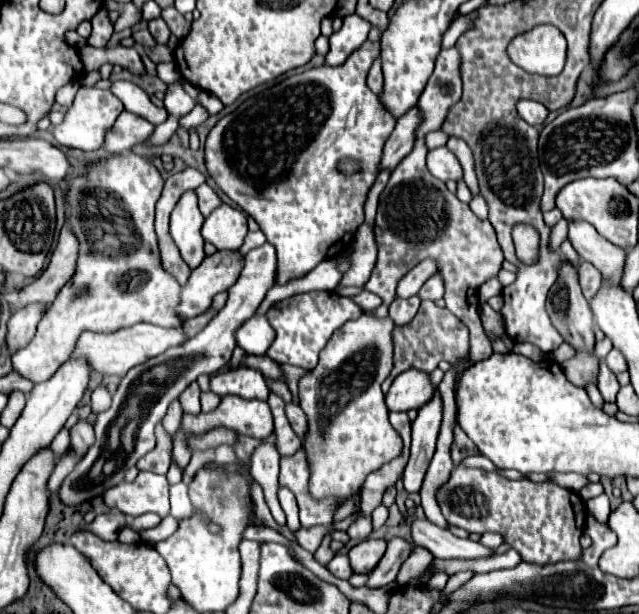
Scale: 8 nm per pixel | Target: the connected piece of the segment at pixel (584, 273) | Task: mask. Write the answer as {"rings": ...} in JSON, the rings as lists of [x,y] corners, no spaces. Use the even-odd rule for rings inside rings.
{"rings":[[[585,261],[578,267],[578,276],[582,294],[586,298],[592,298],[602,286],[602,274],[594,268],[594,264]]]}

